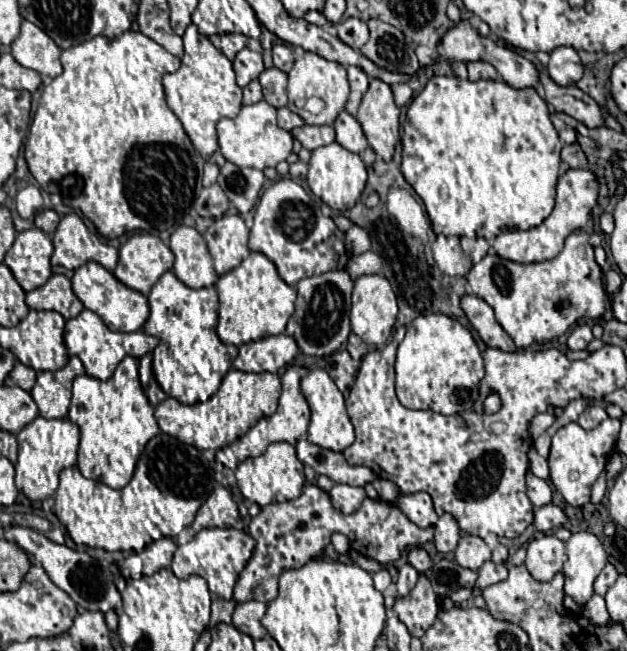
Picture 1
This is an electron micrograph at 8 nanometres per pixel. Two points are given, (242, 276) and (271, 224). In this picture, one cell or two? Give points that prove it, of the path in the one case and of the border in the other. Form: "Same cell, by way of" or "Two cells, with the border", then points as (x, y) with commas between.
Two cells, with the border (252, 252), (263, 253), (265, 257), (268, 257), (275, 264), (279, 277), (289, 287), (296, 288)

